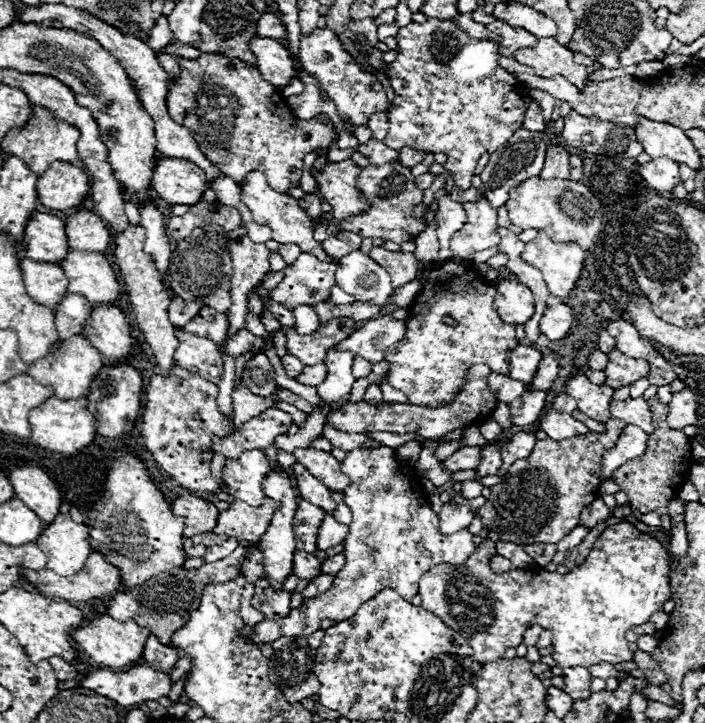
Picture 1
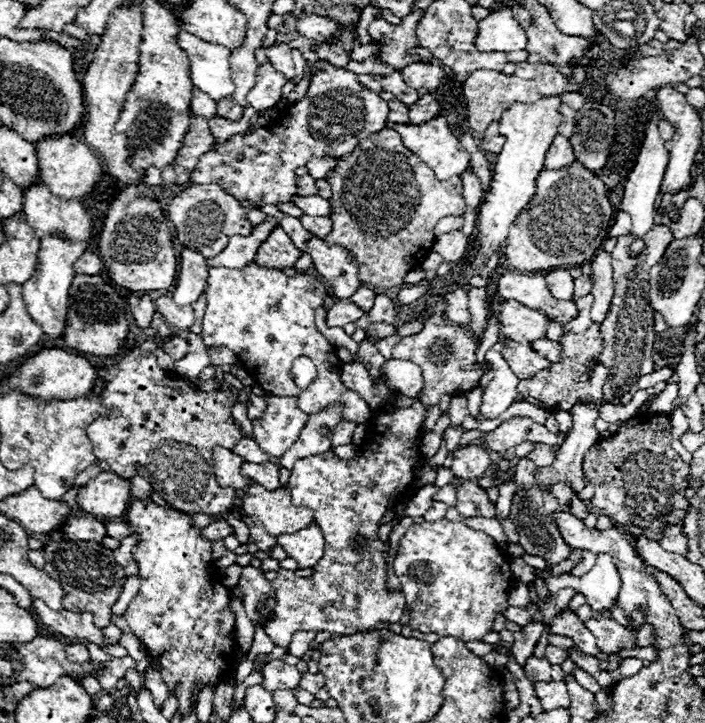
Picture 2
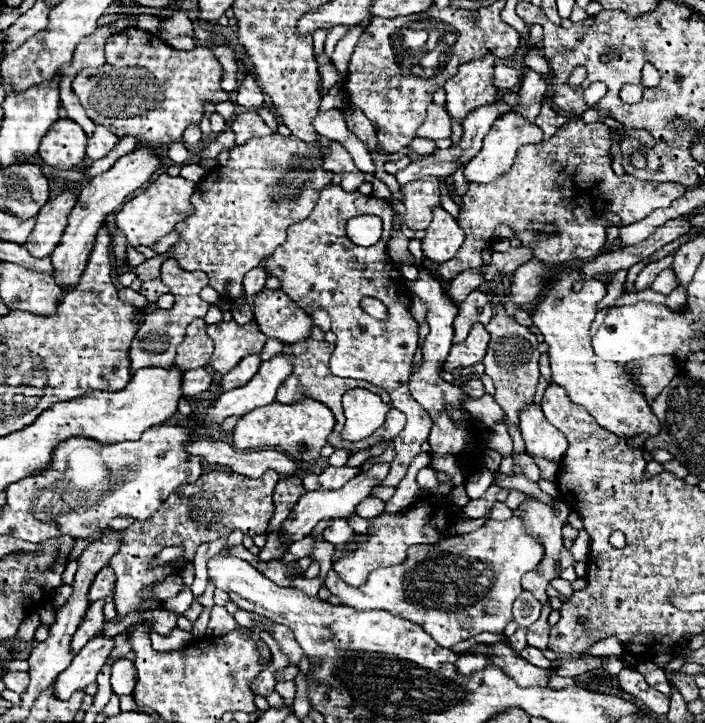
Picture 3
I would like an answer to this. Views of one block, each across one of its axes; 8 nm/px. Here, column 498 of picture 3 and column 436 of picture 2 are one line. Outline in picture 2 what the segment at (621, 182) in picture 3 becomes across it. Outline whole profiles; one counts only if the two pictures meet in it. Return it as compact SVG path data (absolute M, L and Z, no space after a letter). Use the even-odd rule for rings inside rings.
M392 128L370 134L354 154L338 158L336 166L328 172L326 182L332 188L330 208L334 210L334 214L330 214L332 232L326 242L348 248L358 262L358 280L374 288L402 288L404 276L418 268L426 254L430 254L430 246L434 244L434 226L438 220L444 216L462 216L466 212L460 178L450 178L446 182L438 180L430 166L406 148L400 134Z

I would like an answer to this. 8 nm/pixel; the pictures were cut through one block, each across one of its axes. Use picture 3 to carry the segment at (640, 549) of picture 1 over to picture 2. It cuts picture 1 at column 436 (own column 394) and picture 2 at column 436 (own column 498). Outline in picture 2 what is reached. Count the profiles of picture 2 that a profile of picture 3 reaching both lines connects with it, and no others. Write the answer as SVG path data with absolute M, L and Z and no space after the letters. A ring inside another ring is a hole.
M450 520L412 524L396 550L394 572L402 582L402 594L410 610L410 626L424 634L434 632L438 636L454 636L464 642L482 640L482 636L490 632L496 614L508 608L508 592L516 582L508 558L504 560L496 542L488 534Z

